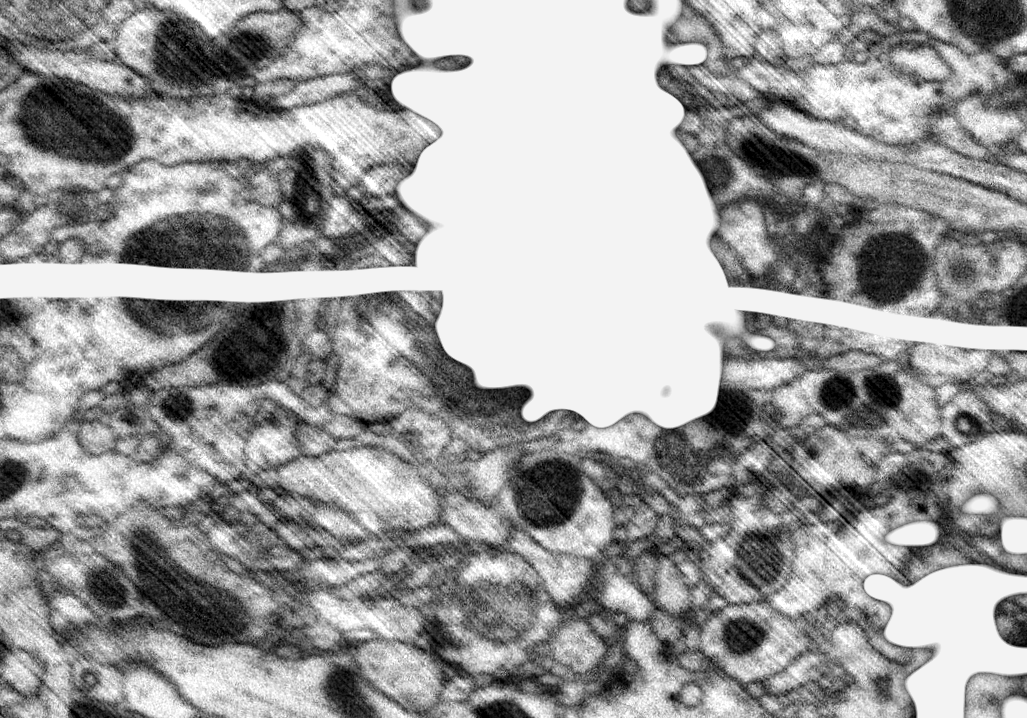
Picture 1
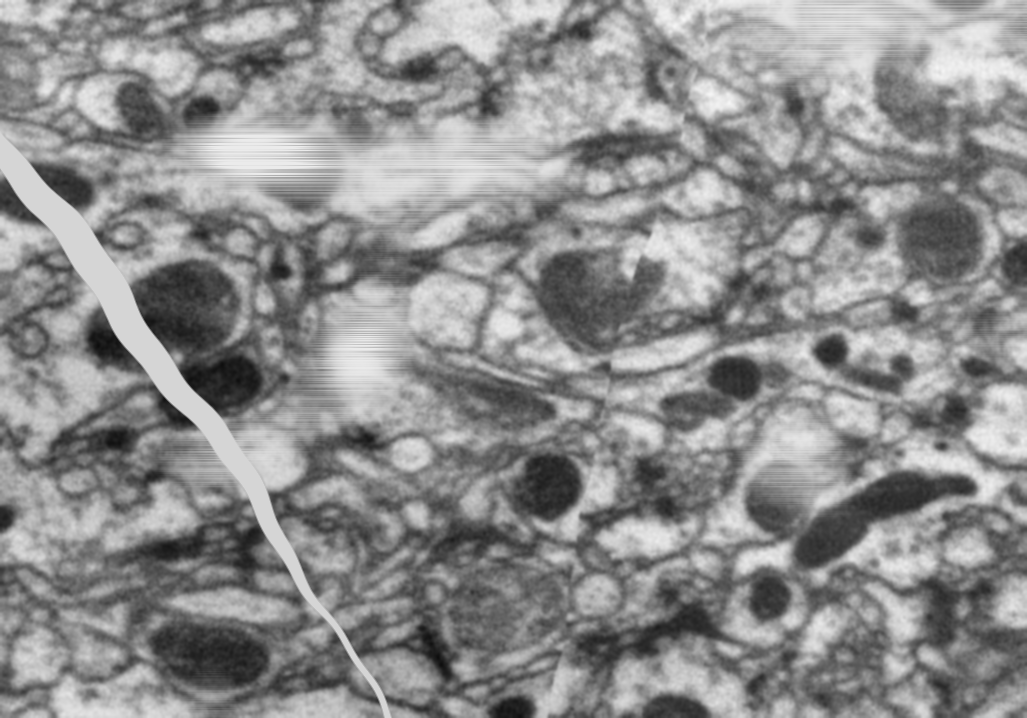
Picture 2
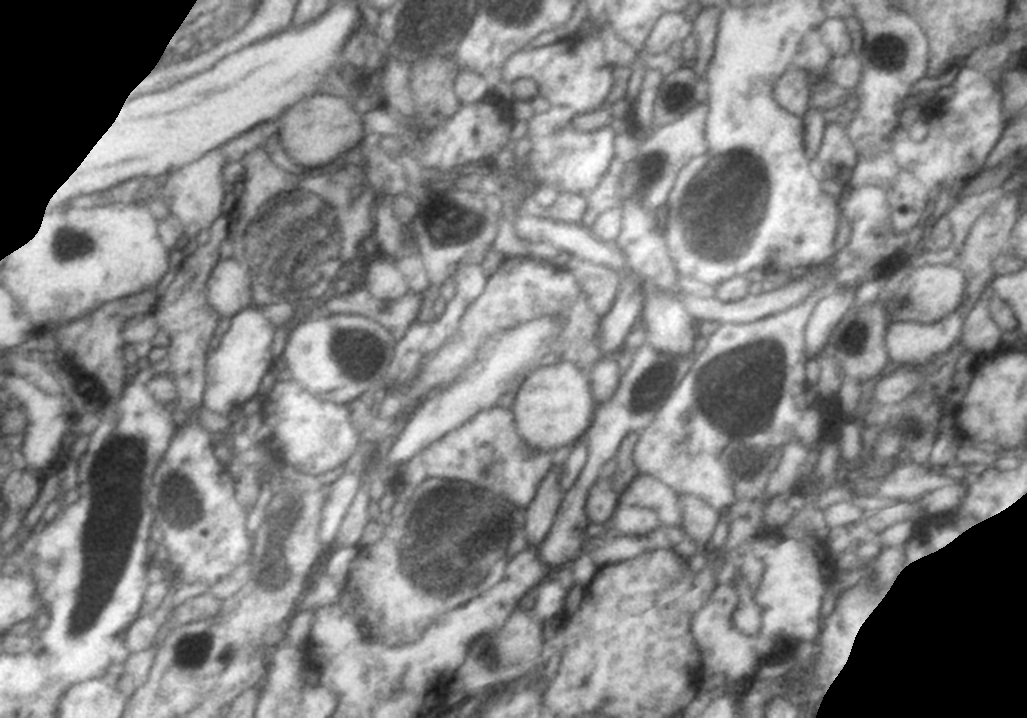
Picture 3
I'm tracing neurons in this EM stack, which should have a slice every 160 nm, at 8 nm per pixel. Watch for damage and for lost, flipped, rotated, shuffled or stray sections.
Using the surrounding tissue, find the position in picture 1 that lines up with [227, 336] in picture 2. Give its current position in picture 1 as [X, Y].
[245, 311]

